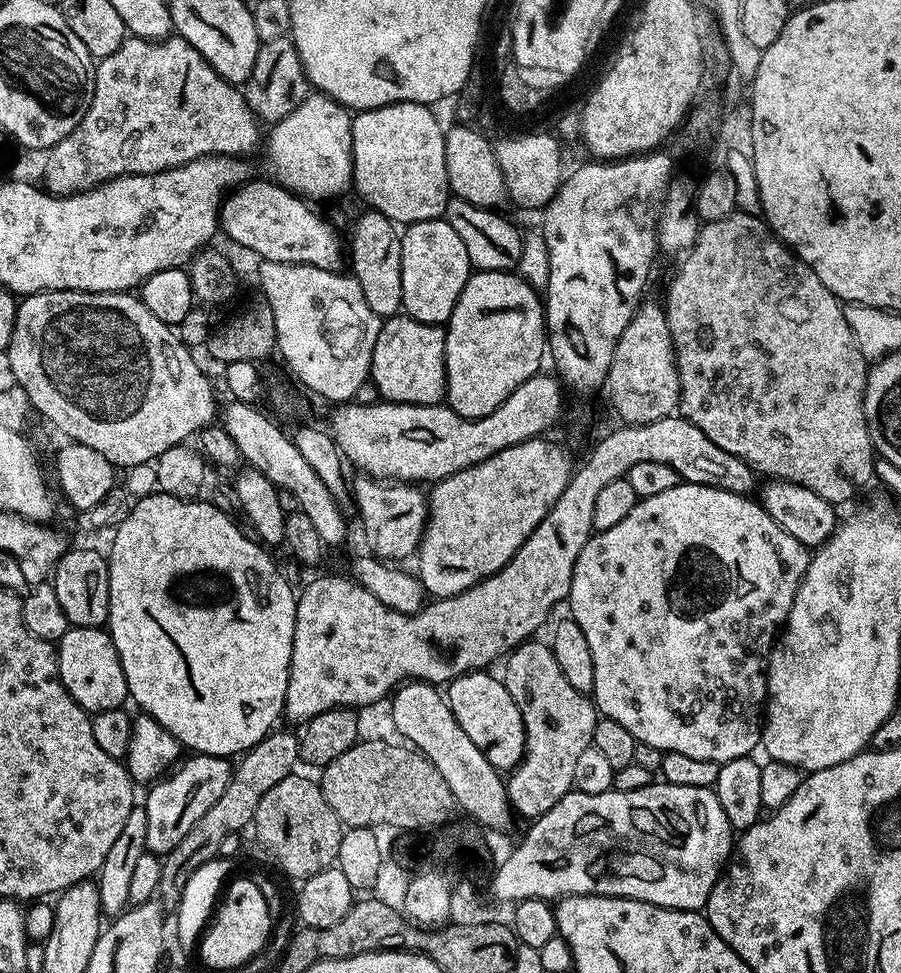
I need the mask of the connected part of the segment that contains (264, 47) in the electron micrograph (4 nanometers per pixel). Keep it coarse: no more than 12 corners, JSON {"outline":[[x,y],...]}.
{"outline":[[288,36],[265,40],[242,91],[261,122],[310,95]]}

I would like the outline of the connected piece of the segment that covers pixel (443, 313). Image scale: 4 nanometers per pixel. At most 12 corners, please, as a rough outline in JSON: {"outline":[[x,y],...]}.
{"outline":[[447,219],[403,229],[402,302],[447,325],[474,269]]}

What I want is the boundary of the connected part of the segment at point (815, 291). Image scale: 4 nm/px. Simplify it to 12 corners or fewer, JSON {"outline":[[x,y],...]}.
{"outline":[[759,215],[664,292],[679,415],[841,506],[869,361]]}

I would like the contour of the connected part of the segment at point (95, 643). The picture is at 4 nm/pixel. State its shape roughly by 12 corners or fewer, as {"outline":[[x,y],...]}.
{"outline":[[69,627],[58,642],[62,686],[85,712],[129,699],[104,628]]}

